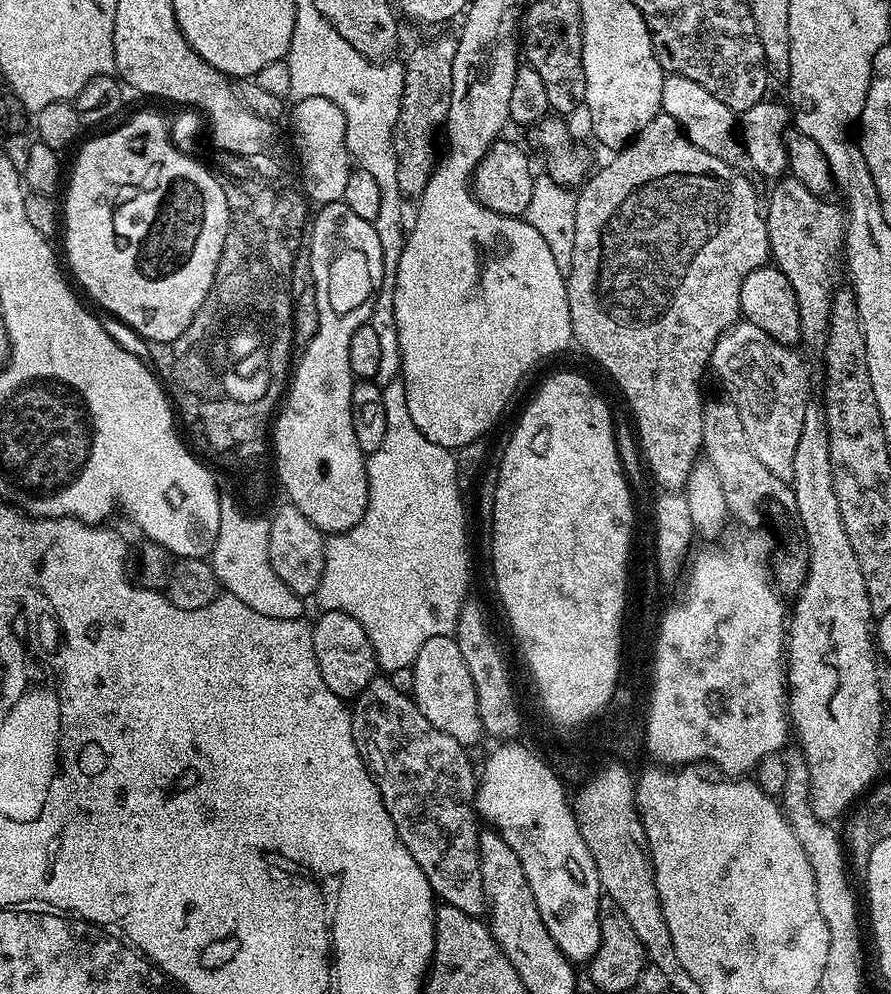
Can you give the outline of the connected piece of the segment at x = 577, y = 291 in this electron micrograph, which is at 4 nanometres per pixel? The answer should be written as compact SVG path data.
M661 110L634 139L628 141L615 153L609 164L593 171L576 192L576 213L574 214L574 258L570 258L570 270L566 273L570 322L575 347L580 347L596 364L608 371L608 376L620 387L632 416L636 419L636 432L640 435L640 448L652 476L664 490L680 490L687 485L688 475L704 447L702 438L702 414L706 395L700 389L704 380L704 367L712 362L712 352L721 336L741 319L742 282L746 274L765 267L770 260L768 221L762 211L762 200L756 197L756 188L740 173L739 167L722 162L714 154L694 146L688 141L680 123Z

